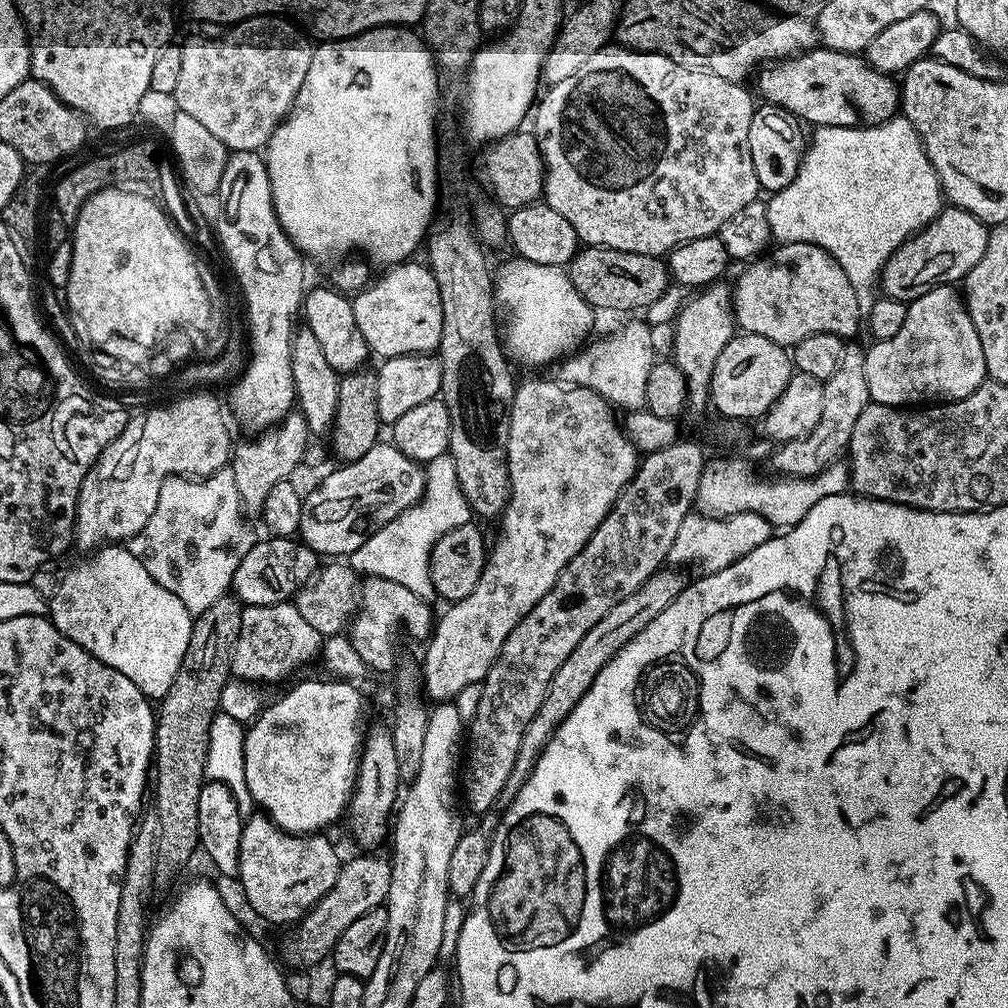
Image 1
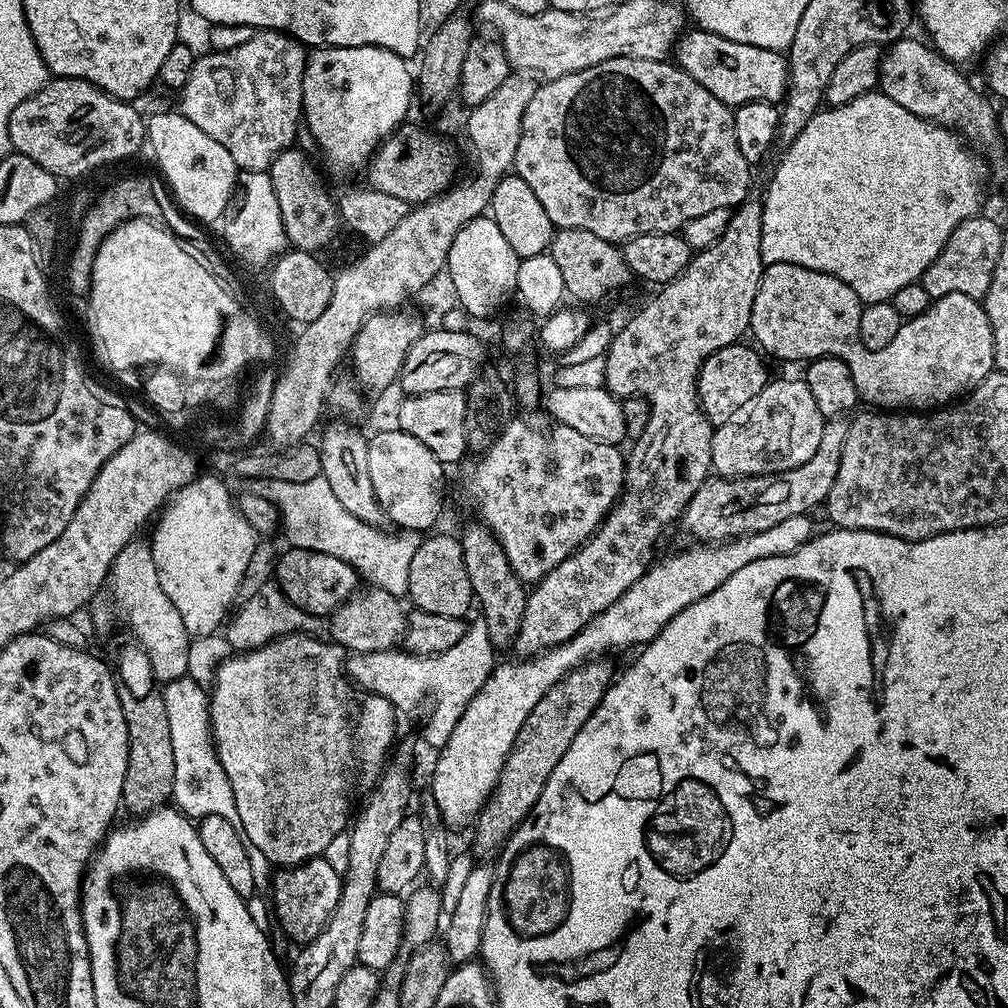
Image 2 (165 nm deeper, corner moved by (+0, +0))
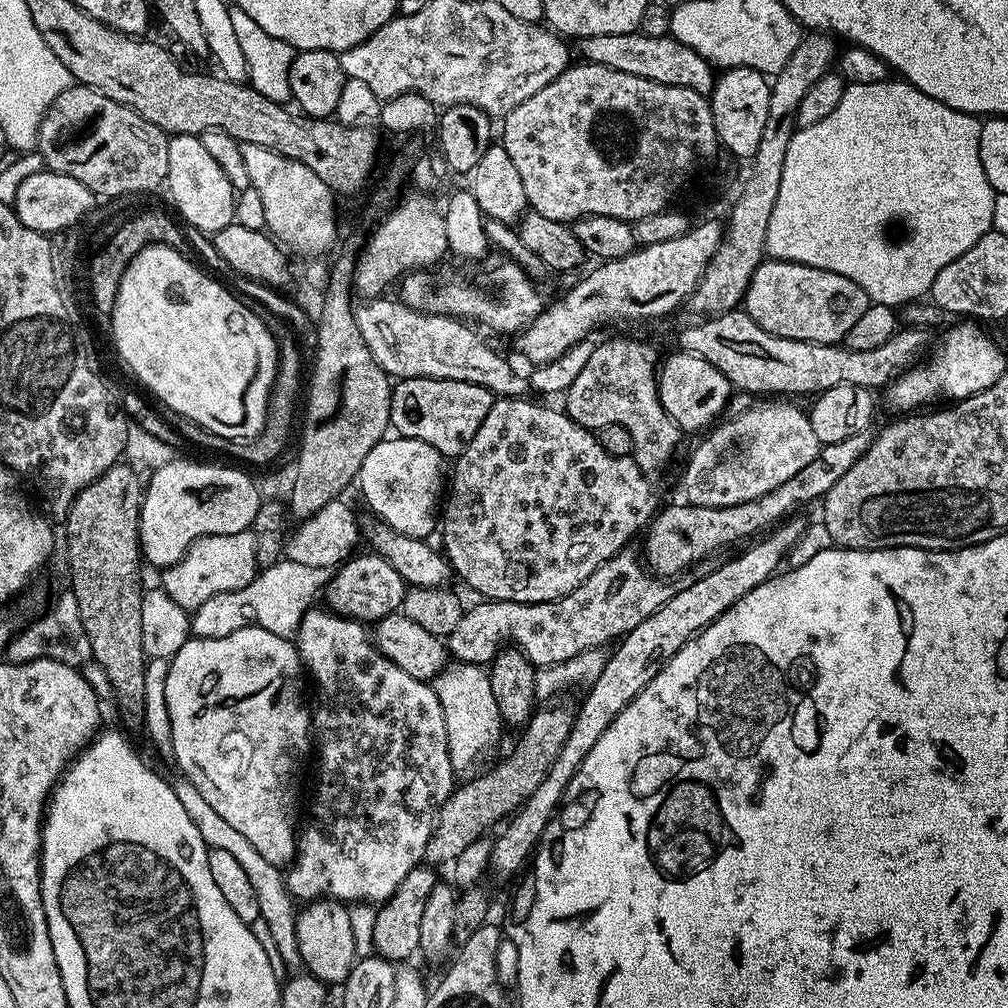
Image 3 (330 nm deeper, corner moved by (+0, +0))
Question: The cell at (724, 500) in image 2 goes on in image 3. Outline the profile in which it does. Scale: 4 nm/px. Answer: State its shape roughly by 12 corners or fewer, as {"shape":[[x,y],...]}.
{"shape":[[617,552],[560,600],[481,599],[446,637],[487,666],[511,642],[531,664],[619,641],[718,567],[661,578]]}

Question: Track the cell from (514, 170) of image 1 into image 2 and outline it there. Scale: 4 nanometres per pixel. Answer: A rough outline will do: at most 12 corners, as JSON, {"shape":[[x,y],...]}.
{"shape":[[411,122],[367,161],[370,188],[424,204],[457,179],[456,148]]}

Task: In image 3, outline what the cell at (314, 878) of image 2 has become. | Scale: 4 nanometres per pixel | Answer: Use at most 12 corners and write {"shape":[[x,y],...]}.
{"shape":[[341,901],[296,914],[307,975],[343,985],[358,959],[356,928]]}

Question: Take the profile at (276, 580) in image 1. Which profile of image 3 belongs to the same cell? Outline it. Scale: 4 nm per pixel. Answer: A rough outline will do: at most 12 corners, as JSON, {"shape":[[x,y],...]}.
{"shape":[[375,554],[349,556],[323,589],[338,616],[401,611],[402,574]]}

